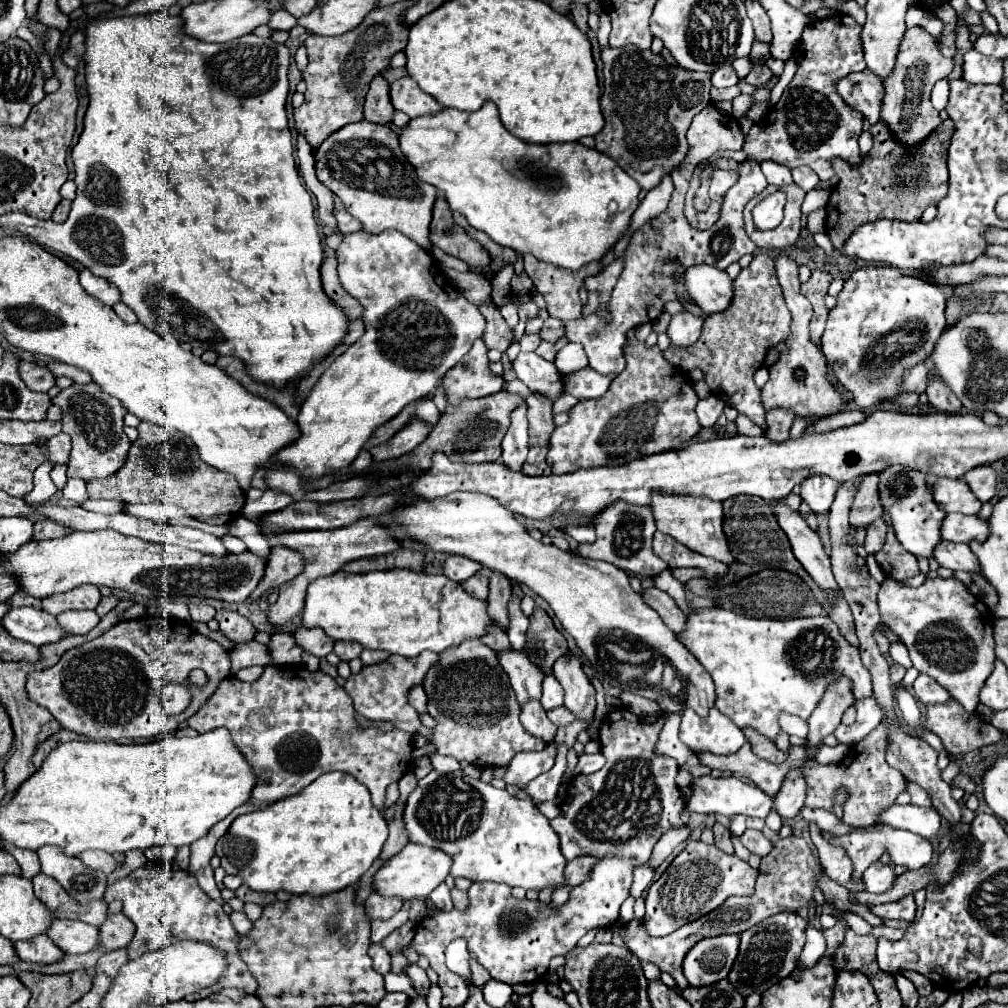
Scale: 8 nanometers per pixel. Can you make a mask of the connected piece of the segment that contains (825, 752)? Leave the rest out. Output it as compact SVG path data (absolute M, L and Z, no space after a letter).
M838 744L834 747L821 745L816 750L816 759L818 759L818 763L824 763L824 765L828 765L828 763L840 763L840 759L844 755L848 755L849 751L850 747L846 744Z

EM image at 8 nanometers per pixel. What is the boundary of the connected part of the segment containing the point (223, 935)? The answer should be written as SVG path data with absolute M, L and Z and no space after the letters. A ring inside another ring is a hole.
M140 867L136 869L136 875L128 875L108 885L104 893L104 901L112 903L116 899L124 903L122 913L130 917L130 921L136 925L136 935L128 945L130 959L140 957L148 951L162 949L164 945L174 943L178 939L208 941L228 953L230 967L224 973L224 977L216 985L212 985L212 989L204 989L202 995L210 995L224 987L236 987L248 993L256 993L256 979L246 969L246 963L240 959L240 953L238 953L240 935L238 931L234 931L234 925L230 923L230 915L226 915L222 911L222 905L218 905L218 901L210 899L198 887L198 881L194 879L194 875L182 869L166 871L160 867Z

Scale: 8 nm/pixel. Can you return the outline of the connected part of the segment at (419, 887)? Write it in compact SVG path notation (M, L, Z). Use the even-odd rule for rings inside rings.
M408 843L404 851L390 857L372 879L372 891L382 897L400 897L400 899L414 899L414 897L428 897L448 875L450 871L450 857L444 851Z

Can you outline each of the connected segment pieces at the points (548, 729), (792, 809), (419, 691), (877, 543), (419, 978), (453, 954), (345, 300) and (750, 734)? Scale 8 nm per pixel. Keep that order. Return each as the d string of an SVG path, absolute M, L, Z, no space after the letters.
M530 699L522 705L522 713L520 713L520 721L524 725L524 729L536 737L540 737L542 741L550 743L554 739L556 733L556 725L550 723L550 719L546 717L546 711L542 709L540 701Z
M794 767L786 775L786 779L776 795L774 809L778 811L778 815L792 819L802 809L804 795L806 795L806 777L802 775L802 767Z
M420 685L414 687L414 689L410 689L408 699L410 699L410 705L412 705L418 713L426 713L426 703L428 703L428 699L426 699L426 693L424 693L424 689L422 689Z
M880 517L876 519L872 525L866 527L866 541L864 541L864 549L868 553L876 553L882 549L884 545L884 539L886 539L886 533L888 533L888 525L886 521Z
M408 965L408 967L404 969L404 973L410 977L412 985L416 987L416 991L418 991L420 995L426 995L426 993L428 993L428 989L430 989L430 981L428 981L424 969L420 969L418 965Z
M458 939L458 941L452 941L446 947L446 965L448 965L448 969L470 981L468 959L470 959L470 955L468 955L468 949L466 949L466 941Z
M326 257L322 263L322 285L324 291L328 293L328 297L346 311L346 315L350 315L348 319L358 319L362 317L362 305L358 303L358 299L354 299L340 283L338 279L338 269L336 269L336 259L334 257Z
M744 729L744 735L748 737L748 741L750 741L750 745L752 745L752 749L754 749L754 753L756 753L758 757L762 757L762 759L766 759L766 761L770 761L770 763L776 763L776 765L786 761L786 753L778 751L776 745L774 745L774 741L764 739L762 735L758 735L758 733L752 731L752 729Z

